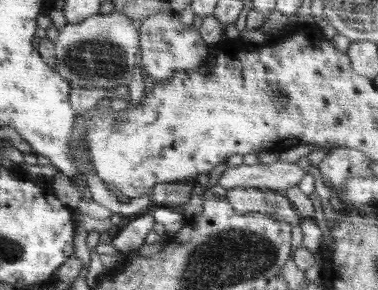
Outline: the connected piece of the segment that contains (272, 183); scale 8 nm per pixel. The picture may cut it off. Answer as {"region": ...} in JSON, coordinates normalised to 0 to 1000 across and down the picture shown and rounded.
{"region":[[[735,552],[720,566],[638,566],[603,579],[577,617],[577,638],[601,655],[622,645],[704,648],[749,662],[759,645],[788,641],[791,624],[815,597],[786,559]]]}

